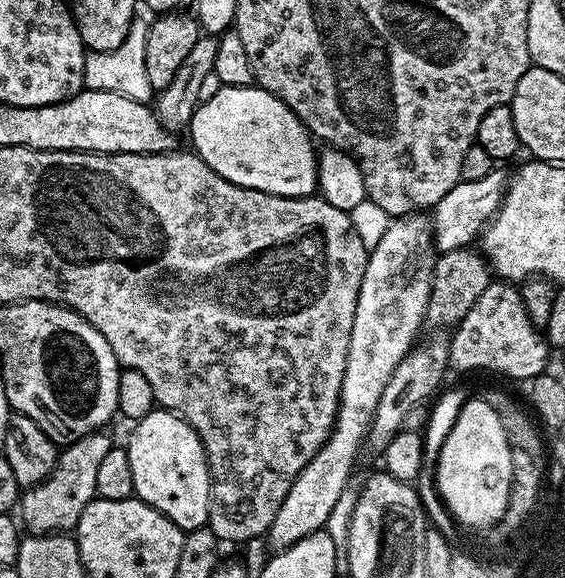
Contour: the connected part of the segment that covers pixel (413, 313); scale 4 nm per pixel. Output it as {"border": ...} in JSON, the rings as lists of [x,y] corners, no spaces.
{"border":[[[423,214],[392,219],[381,242],[370,249],[365,266],[365,278],[361,278],[361,294],[357,294],[357,314],[353,314],[353,334],[349,342],[349,358],[345,362],[345,378],[341,382],[341,398],[339,412],[335,415],[335,428],[319,453],[311,459],[309,466],[305,466],[305,470],[297,474],[289,494],[285,494],[285,502],[281,502],[281,510],[277,510],[277,518],[273,518],[269,526],[265,540],[266,543],[272,544],[275,552],[284,552],[289,546],[301,542],[301,538],[326,529],[333,505],[352,483],[351,470],[359,456],[359,448],[361,452],[364,447],[367,429],[375,417],[377,402],[381,402],[381,394],[385,394],[385,382],[389,382],[389,374],[397,370],[397,362],[401,362],[401,358],[405,358],[416,343],[415,335],[418,334],[419,327],[424,327],[436,255],[431,222]]]}

